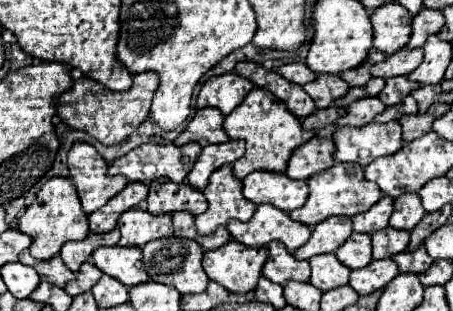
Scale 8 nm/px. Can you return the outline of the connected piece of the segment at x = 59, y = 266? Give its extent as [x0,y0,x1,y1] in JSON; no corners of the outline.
[19,250,75,288]

